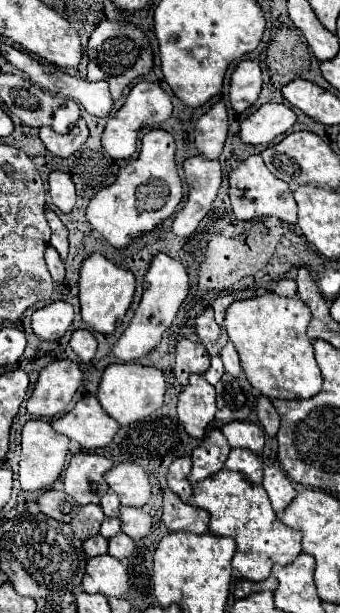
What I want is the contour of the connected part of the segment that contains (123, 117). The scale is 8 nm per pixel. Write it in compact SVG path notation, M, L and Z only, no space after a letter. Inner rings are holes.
M140 81L132 87L132 91L126 97L126 103L114 113L112 119L108 119L104 133L102 133L102 145L108 151L108 155L112 159L128 159L134 155L136 151L136 137L138 137L138 129L142 129L144 125L160 125L164 123L168 117L172 115L172 101L168 97L168 93L158 85L158 83L150 83L150 81Z

